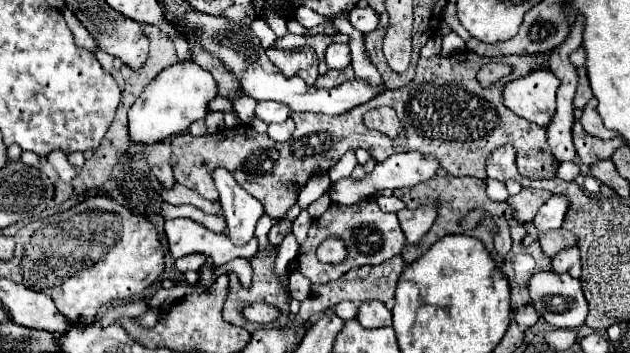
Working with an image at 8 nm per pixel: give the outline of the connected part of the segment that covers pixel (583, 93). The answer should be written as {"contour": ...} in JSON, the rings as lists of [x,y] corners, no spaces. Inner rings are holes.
{"contour":[[[581,67],[581,69],[579,69],[579,87],[577,87],[577,93],[575,93],[575,101],[573,101],[573,105],[581,109],[591,97],[593,97],[593,91],[591,91],[591,85],[589,85],[587,71]]]}

